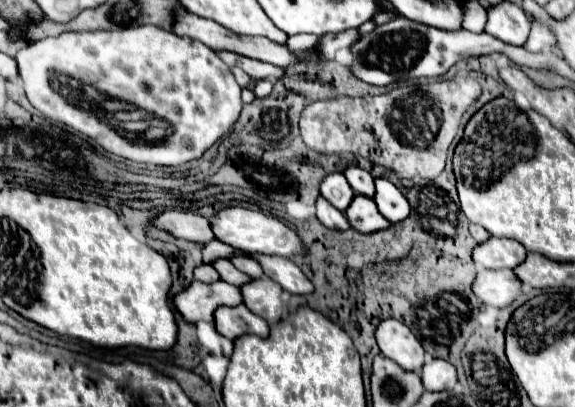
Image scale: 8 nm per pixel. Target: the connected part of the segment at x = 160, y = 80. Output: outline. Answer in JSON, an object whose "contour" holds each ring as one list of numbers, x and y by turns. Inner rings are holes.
{"contour":[[158,25,46,37,24,47,16,55,16,61,30,103,44,117,70,125,74,131,94,139,108,153,138,163,182,165,198,159,208,147,230,131,242,111,242,89,230,67,216,55,216,51,196,39,180,37],[60,75,74,77,82,81,82,85,94,85,100,93,110,93,112,99,132,103,138,109,166,119,172,125,170,137,164,145,130,143,92,113,68,103,68,99,58,93,54,83],[124,75,130,79,124,79]]}

